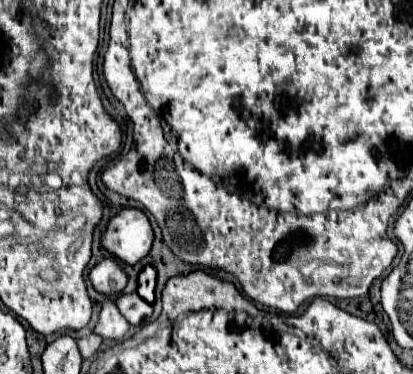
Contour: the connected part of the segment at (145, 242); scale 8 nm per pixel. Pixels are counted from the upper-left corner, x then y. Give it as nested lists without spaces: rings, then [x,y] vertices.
[[[123,208],[109,220],[103,234],[103,246],[127,264],[145,258],[153,244],[153,228],[139,208]]]

